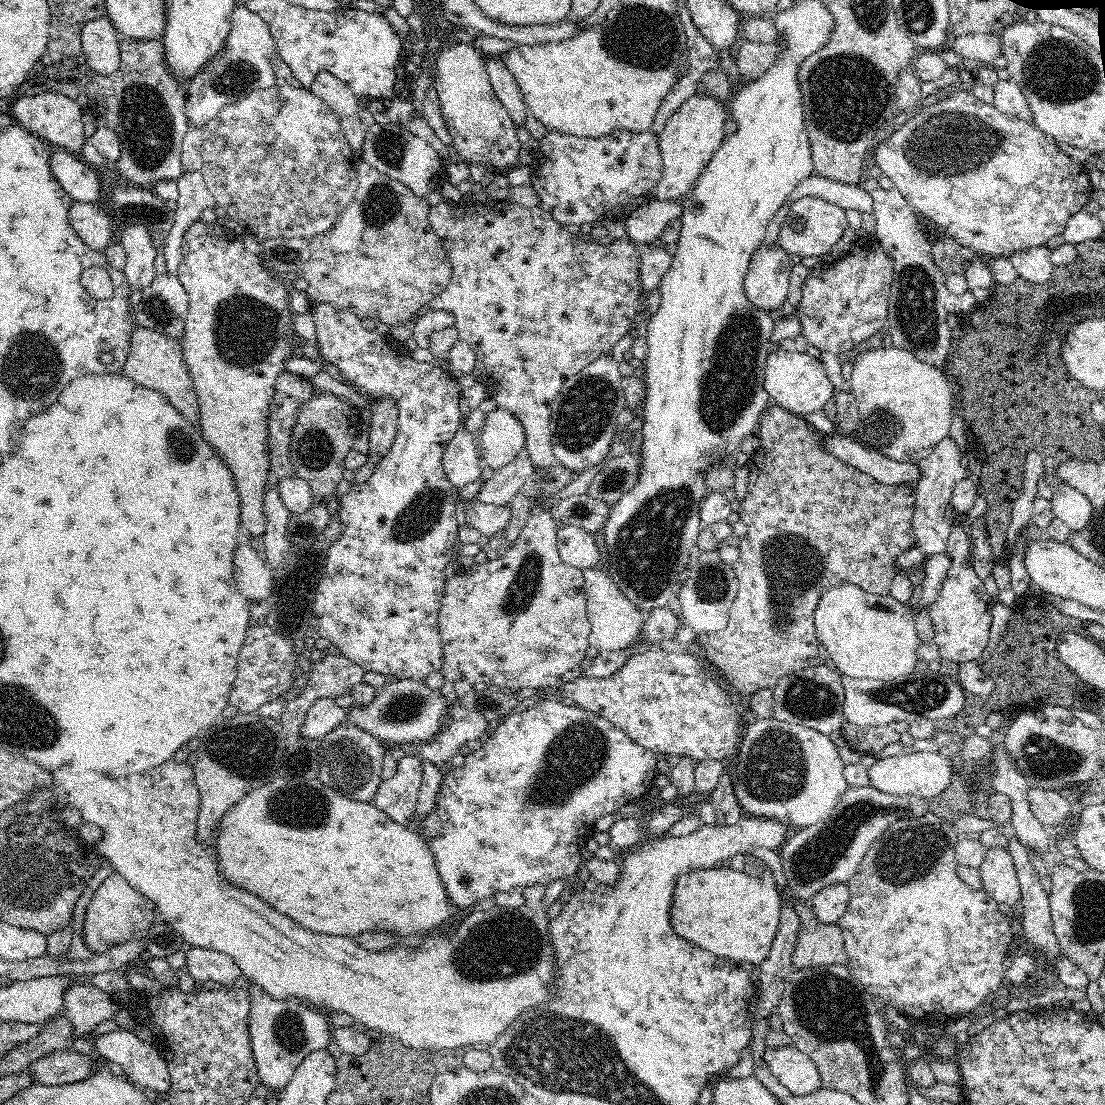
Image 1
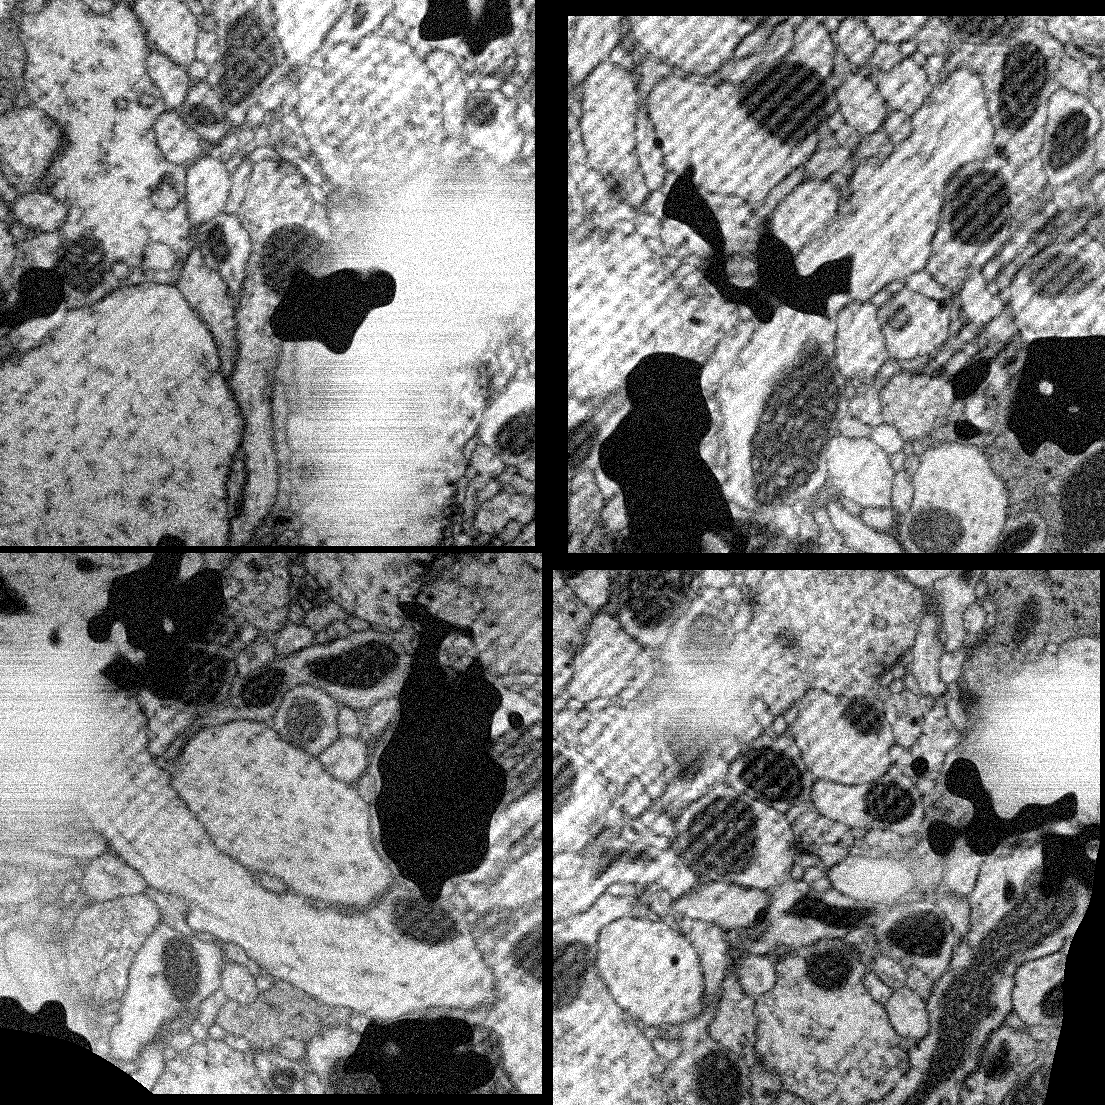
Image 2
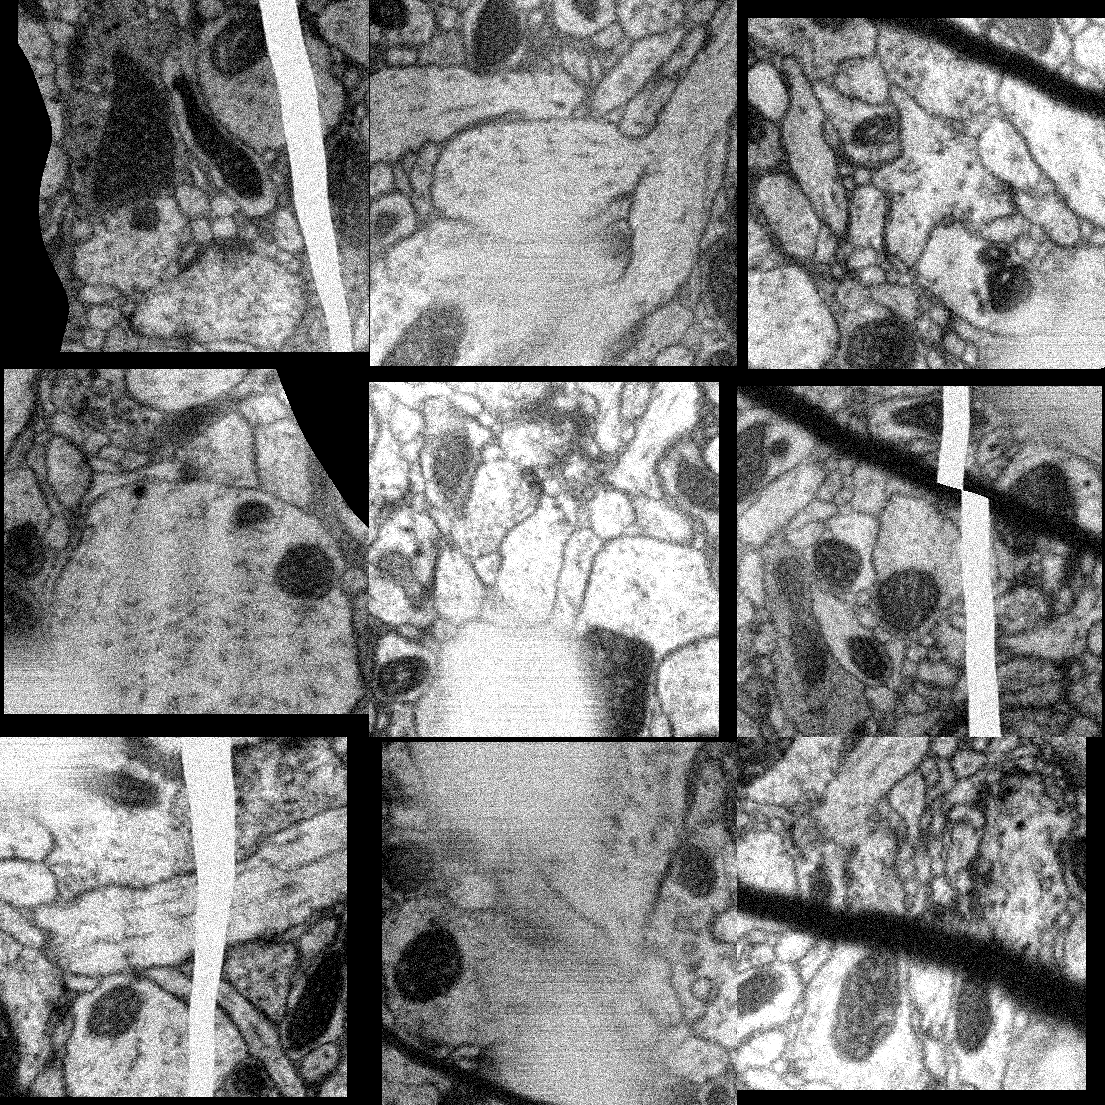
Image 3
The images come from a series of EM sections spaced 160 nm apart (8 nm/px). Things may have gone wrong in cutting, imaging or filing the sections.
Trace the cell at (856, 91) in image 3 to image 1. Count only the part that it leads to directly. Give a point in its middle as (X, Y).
(344, 102)

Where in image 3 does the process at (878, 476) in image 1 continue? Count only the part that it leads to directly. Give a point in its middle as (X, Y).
(761, 1049)

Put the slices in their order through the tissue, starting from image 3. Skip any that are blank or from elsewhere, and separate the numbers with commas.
3, 2, 1

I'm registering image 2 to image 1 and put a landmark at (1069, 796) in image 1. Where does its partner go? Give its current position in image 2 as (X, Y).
(989, 931)

